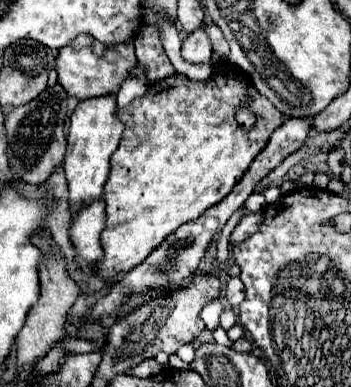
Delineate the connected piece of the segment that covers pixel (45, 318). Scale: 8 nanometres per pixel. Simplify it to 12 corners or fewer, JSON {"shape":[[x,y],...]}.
{"shape":[[41,229],[31,243],[41,297],[17,335],[17,369],[25,371],[63,335],[79,297],[65,257]]}

